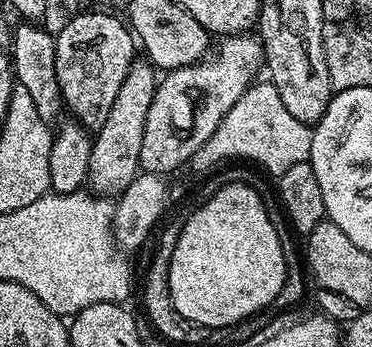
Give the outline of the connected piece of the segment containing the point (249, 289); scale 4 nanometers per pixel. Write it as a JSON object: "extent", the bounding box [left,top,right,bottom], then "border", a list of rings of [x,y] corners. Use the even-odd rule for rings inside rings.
{"extent":[168,183,286,329],"border":[[[234,183],[225,185],[200,206],[203,207],[186,215],[186,223],[176,241],[176,249],[172,249],[168,285],[176,309],[188,321],[207,329],[232,326],[258,312],[265,312],[269,303],[282,294],[286,257],[282,252],[283,236],[273,228],[261,197],[248,184]]]}

